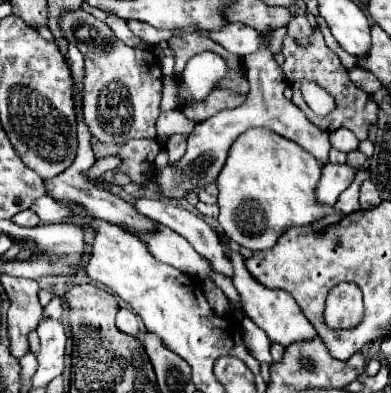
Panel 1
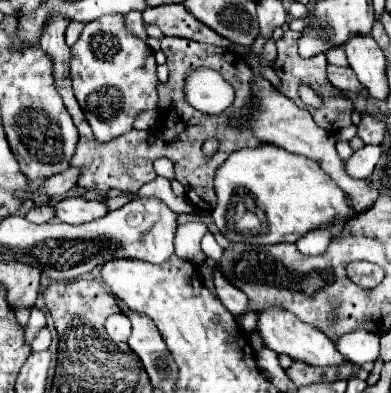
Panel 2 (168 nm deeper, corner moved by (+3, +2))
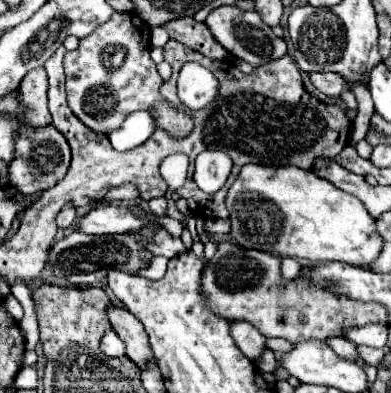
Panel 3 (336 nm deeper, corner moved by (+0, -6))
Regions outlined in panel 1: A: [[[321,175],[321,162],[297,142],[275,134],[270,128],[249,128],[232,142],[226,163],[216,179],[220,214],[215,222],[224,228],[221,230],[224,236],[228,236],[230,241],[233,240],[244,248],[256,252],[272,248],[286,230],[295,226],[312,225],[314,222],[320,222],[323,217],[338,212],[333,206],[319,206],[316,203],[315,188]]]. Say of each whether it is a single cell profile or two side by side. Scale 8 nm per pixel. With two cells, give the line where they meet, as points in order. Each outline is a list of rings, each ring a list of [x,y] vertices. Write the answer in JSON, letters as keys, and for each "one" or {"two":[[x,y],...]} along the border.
{"A":"one"}

